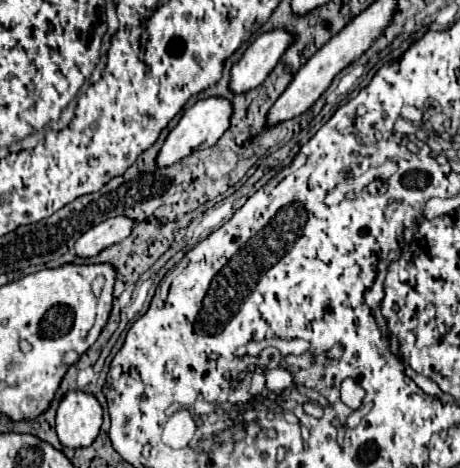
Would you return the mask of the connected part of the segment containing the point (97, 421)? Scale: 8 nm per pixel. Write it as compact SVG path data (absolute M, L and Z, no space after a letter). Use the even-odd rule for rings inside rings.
M69 391L57 409L57 435L63 447L89 447L101 429L103 409L99 401L83 391Z

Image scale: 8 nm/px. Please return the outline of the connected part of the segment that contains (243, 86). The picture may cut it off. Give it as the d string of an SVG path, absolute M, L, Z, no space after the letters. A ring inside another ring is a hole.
M273 29L261 33L233 65L231 71L231 89L235 93L245 93L249 89L259 87L265 77L275 69L279 59L283 57L285 49L295 41L295 35L287 29Z

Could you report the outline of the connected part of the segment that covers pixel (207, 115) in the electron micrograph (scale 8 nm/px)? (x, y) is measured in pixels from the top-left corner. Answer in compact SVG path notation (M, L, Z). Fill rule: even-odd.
M207 97L207 99L197 101L193 107L189 107L183 113L177 127L165 139L165 145L163 145L163 149L157 157L157 165L159 167L169 167L169 165L177 163L179 159L187 157L193 151L207 149L207 147L215 145L217 139L229 129L229 117L231 115L233 115L233 107L229 105L229 99L225 99L225 97Z

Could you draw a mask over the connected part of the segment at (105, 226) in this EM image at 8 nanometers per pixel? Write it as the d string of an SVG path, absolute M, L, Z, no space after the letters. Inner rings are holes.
M113 217L109 221L103 221L91 227L87 233L83 233L81 239L77 239L75 253L77 257L83 257L83 259L95 257L109 245L115 245L127 239L131 235L131 229L133 229L133 221L127 217Z

